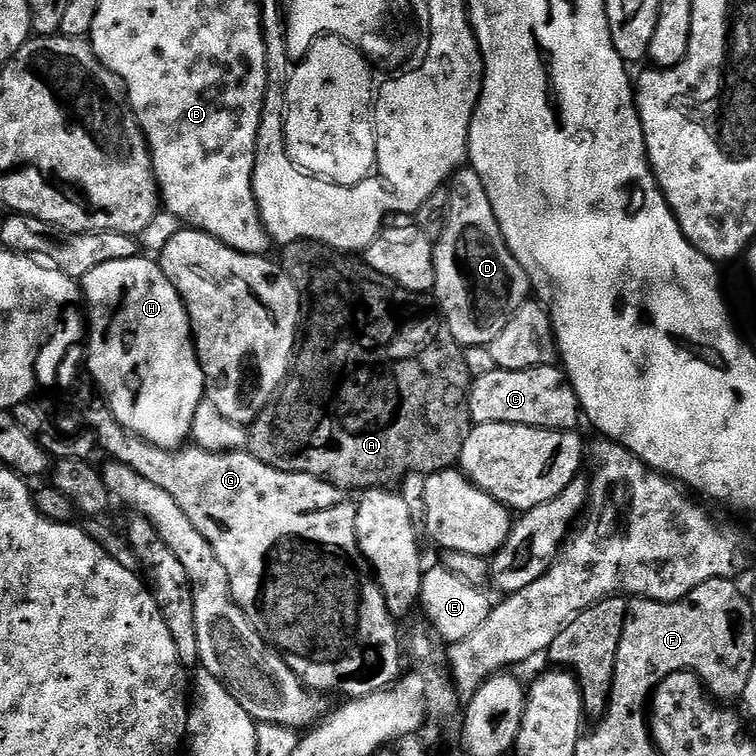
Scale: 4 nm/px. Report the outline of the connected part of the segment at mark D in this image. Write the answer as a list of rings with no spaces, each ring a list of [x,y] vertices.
[[[471,166],[457,168],[450,177],[448,217],[440,239],[434,244],[434,270],[434,297],[436,296],[437,302],[440,303],[440,312],[448,323],[447,335],[461,346],[491,345],[492,340],[502,334],[513,309],[525,303],[527,296],[524,295],[529,295],[530,285],[526,270],[512,257],[512,251],[504,241],[504,235],[498,226],[494,206],[490,206],[490,198],[486,198],[482,178],[478,178]]]

